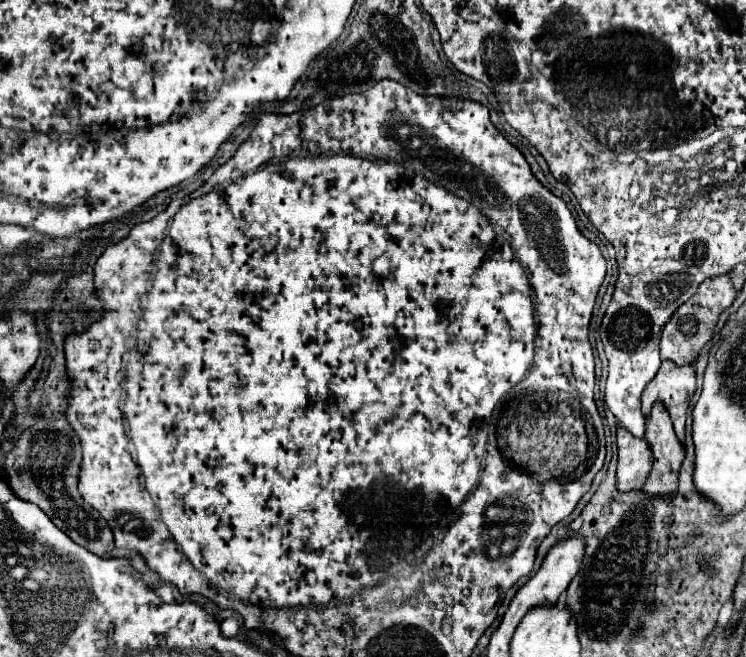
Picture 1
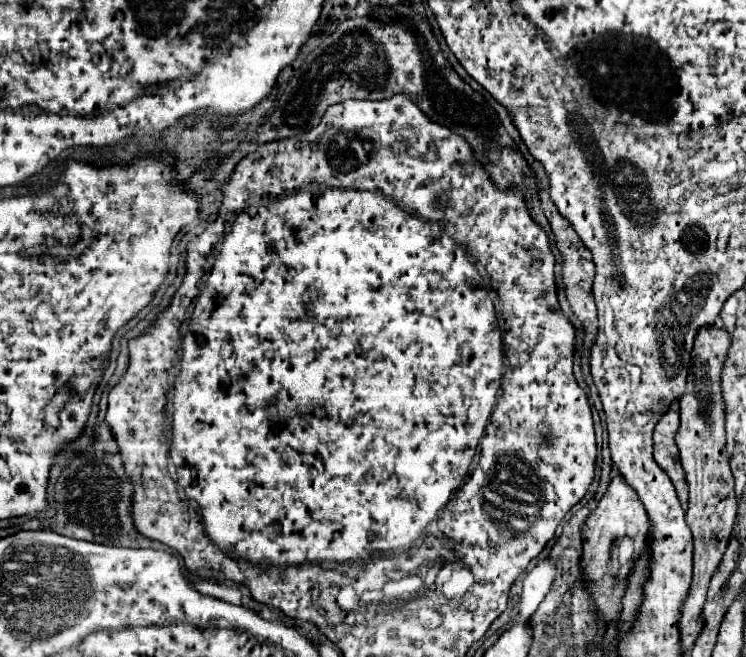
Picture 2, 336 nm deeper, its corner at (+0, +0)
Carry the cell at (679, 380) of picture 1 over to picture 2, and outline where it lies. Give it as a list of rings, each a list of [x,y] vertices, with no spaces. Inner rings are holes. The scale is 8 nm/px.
[[[672,404],[672,408],[658,420],[656,432],[654,432],[654,458],[656,464],[670,476],[678,500],[682,504],[682,508],[688,508],[688,484],[684,478],[684,470],[680,464],[680,456],[678,456],[678,446],[676,446],[676,432],[680,428],[680,410],[678,404]]]

